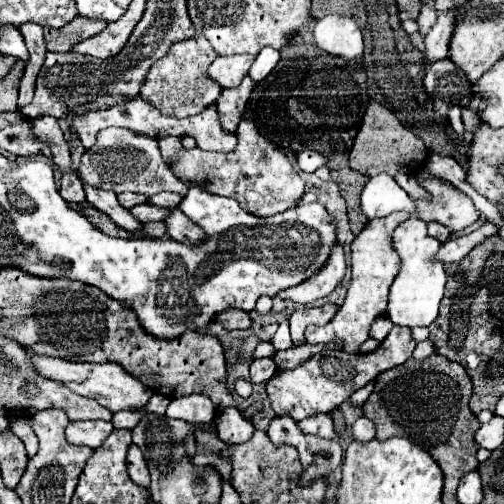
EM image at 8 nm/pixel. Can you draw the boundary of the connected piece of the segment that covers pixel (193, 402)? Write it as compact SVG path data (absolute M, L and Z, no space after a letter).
M191 394L180 398L173 398L167 407L165 416L181 419L194 424L206 424L216 414L212 400L203 394Z

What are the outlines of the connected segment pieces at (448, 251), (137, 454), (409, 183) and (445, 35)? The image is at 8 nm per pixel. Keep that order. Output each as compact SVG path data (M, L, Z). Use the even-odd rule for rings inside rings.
M486 222L482 228L466 234L466 236L456 236L448 242L442 244L442 248L438 250L438 256L436 260L442 262L442 264L452 264L452 262L460 262L474 246L478 246L484 238L488 236L494 236L496 234L496 226Z
M130 446L130 454L128 454L128 458L126 458L126 466L128 466L130 478L132 478L138 486L144 486L144 488L150 486L150 474L148 474L144 456L142 456L142 452L138 450L138 446Z
M398 173L395 177L397 184L404 189L408 195L416 199L427 199L429 194L427 191L417 182L415 176L410 176L409 174Z
M454 12L438 14L438 22L430 28L430 32L424 38L424 42L426 42L426 66L430 62L436 62L436 60L442 60L448 56L454 28L456 28L456 14Z

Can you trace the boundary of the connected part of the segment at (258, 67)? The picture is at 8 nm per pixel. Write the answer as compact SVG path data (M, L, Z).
M262 48L260 54L256 56L256 60L254 60L248 76L254 82L260 82L262 78L266 78L274 70L276 64L278 64L278 60L280 60L280 52L278 50L274 50L274 48Z

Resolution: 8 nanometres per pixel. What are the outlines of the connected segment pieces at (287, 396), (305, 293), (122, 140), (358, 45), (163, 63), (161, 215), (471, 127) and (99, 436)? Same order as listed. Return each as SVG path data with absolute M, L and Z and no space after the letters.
M394 326L388 336L380 342L378 350L370 354L348 354L344 350L324 350L322 354L316 354L310 358L310 362L304 362L292 372L276 372L270 382L266 384L270 406L274 414L290 414L294 420L304 420L318 412L332 412L338 408L352 392L360 386L366 386L370 380L374 380L380 372L390 370L394 366L404 364L416 348L416 340L410 334L410 328Z
M336 244L330 258L328 258L328 262L326 262L326 266L314 278L302 282L300 286L284 290L278 296L284 298L284 300L292 300L296 304L304 304L304 306L312 304L318 298L328 296L340 284L340 280L344 278L344 270L346 270L344 252L342 252L342 246Z
M116 126L100 130L96 144L82 154L78 176L82 178L84 184L90 184L100 190L112 190L116 194L136 192L154 196L158 192L170 190L184 196L188 192L188 186L182 184L164 162L156 138L146 138L142 134L134 134L128 128L116 128Z
M324 16L322 20L318 20L314 28L314 42L334 56L348 60L363 56L362 31L348 16Z
M202 34L186 42L178 42L174 48L170 48L170 52L164 58L160 58L150 68L150 74L140 90L142 98L154 102L158 110L176 118L186 118L186 116L194 116L202 112L202 108L214 104L218 94L222 92L222 86L218 86L218 82L210 80L208 76L208 66L216 58L218 58L216 50L210 46L206 38L202 38Z
M138 204L130 210L140 222L152 222L152 220L164 220L170 210L168 208L158 208L154 204Z
M468 108L462 110L462 122L464 122L466 132L476 132L480 128L480 118L474 112L470 112Z
M76 420L70 422L66 428L66 440L74 446L88 446L98 448L106 436L112 432L112 424L104 420Z

